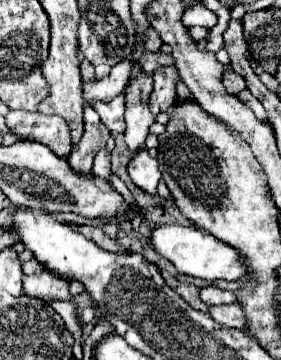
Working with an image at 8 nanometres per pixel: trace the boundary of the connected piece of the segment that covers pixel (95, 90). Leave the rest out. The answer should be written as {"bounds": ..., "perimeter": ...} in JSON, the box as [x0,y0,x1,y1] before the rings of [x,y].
{"bounds":[84,56,134,106],"perimeter":[[[126,56],[124,60],[120,60],[106,78],[96,80],[96,82],[88,82],[84,84],[84,106],[88,106],[90,100],[112,100],[114,96],[122,94],[128,80],[130,80],[130,70],[134,64],[134,56]]]}

